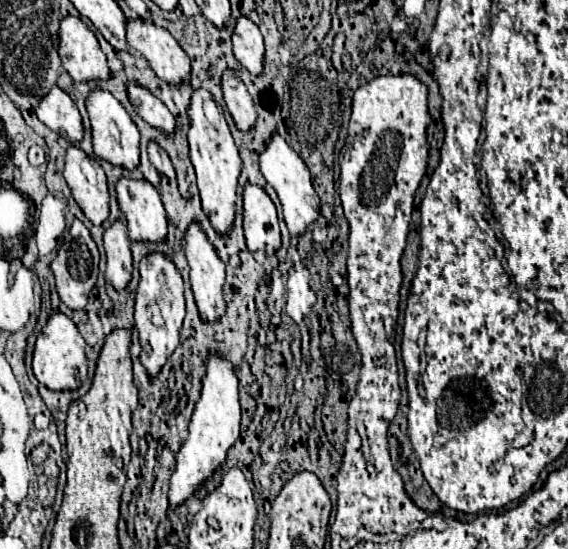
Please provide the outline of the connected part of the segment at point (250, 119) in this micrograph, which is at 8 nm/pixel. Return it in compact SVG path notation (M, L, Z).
M232 69L224 71L222 75L222 91L224 91L226 107L236 123L236 129L250 131L258 117L256 107L250 93L246 91L246 85L240 81L240 77Z

